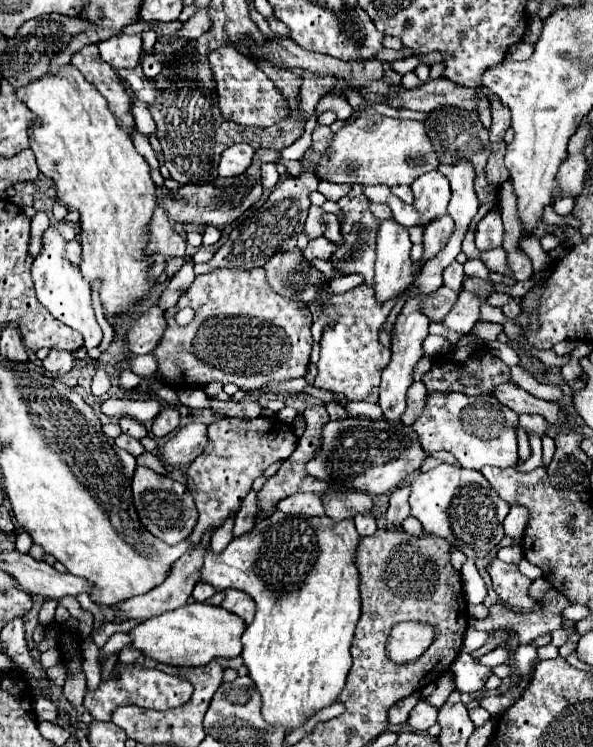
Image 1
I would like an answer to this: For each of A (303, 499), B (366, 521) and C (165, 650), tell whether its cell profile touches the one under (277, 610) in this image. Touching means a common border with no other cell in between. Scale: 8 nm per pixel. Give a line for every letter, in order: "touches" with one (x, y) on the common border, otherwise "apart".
A: touches (300, 513)
B: touches (355, 528)
C: touches (241, 641)

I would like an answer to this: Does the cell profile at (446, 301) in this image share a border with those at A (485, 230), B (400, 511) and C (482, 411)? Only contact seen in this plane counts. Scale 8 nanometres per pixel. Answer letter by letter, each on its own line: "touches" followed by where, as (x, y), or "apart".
A: apart
B: apart
C: apart

